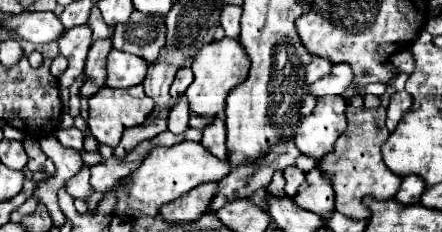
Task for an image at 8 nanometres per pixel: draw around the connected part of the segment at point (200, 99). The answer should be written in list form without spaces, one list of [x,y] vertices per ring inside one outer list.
[[[222,38],[222,40],[210,42],[210,44],[204,44],[198,50],[198,54],[194,56],[194,62],[190,66],[192,72],[194,72],[194,82],[186,90],[186,98],[190,102],[190,110],[198,112],[202,116],[220,114],[224,110],[224,102],[226,102],[226,96],[228,96],[228,90],[232,90],[234,86],[244,82],[244,78],[248,76],[248,66],[250,66],[250,58],[242,50],[240,40]]]

